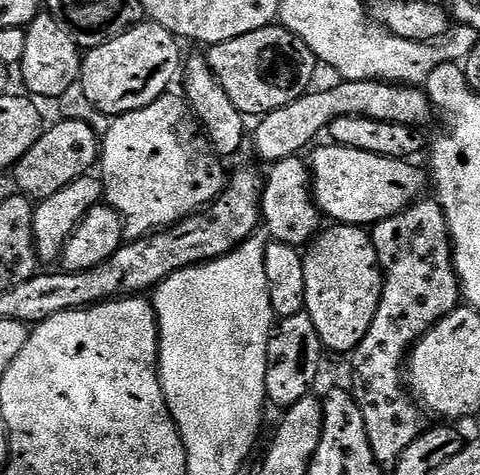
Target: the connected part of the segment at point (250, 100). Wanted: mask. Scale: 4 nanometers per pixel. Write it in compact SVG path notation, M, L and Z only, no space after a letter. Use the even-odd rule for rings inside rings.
M280 23L247 31L247 35L227 39L227 43L208 46L207 60L210 71L217 76L223 91L227 91L227 99L249 119L260 119L271 111L279 111L279 107L287 107L287 103L295 103L295 99L310 92L309 84L319 70L311 47Z

